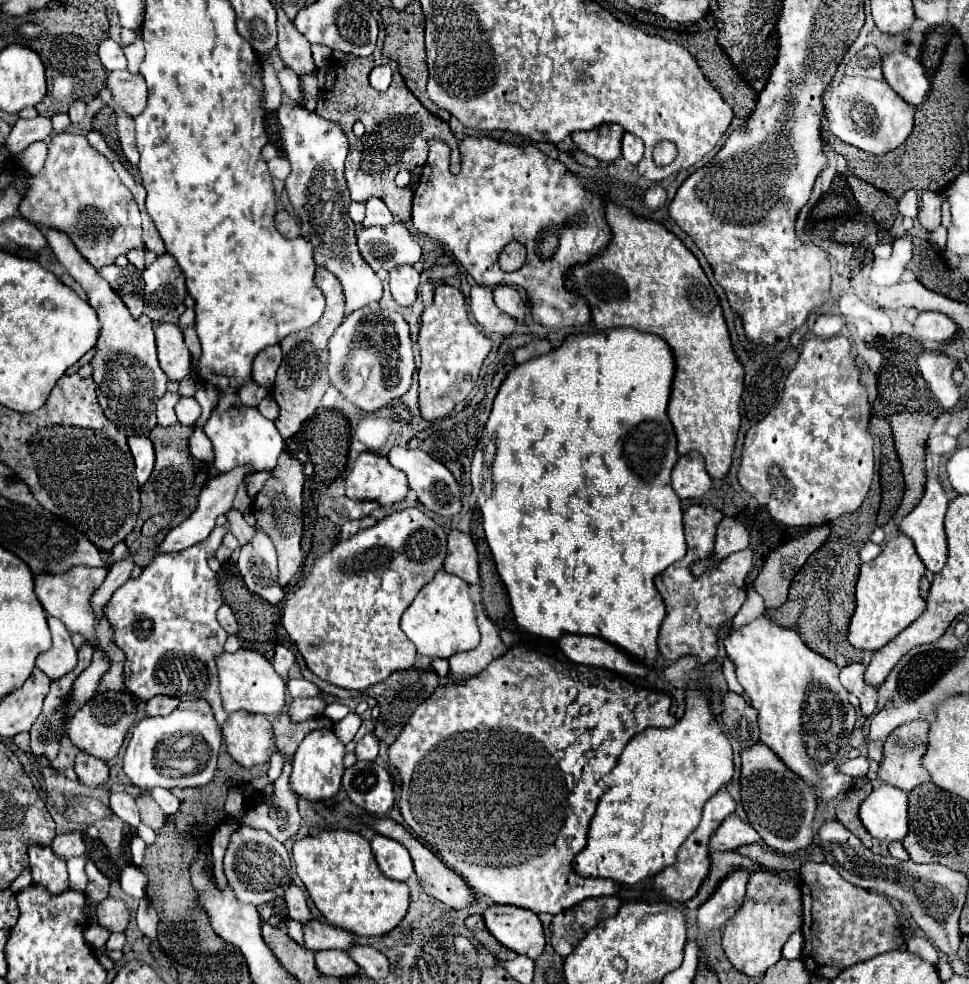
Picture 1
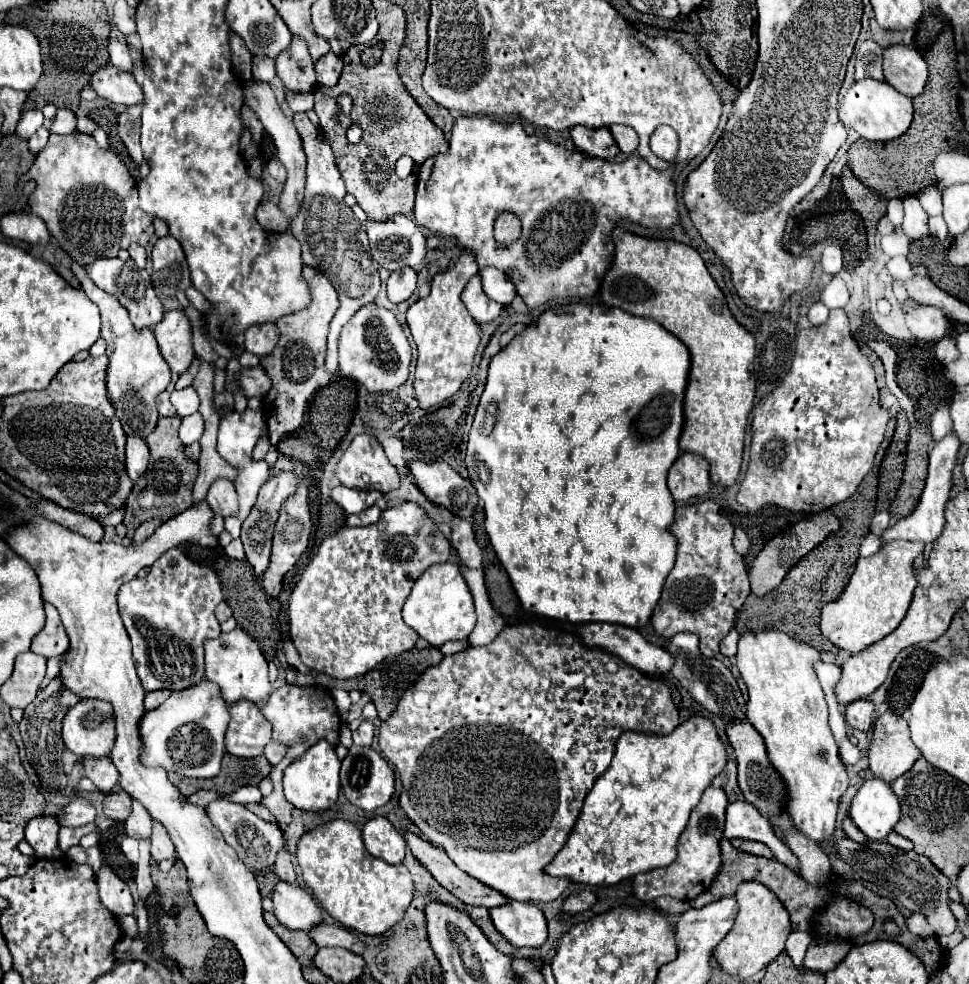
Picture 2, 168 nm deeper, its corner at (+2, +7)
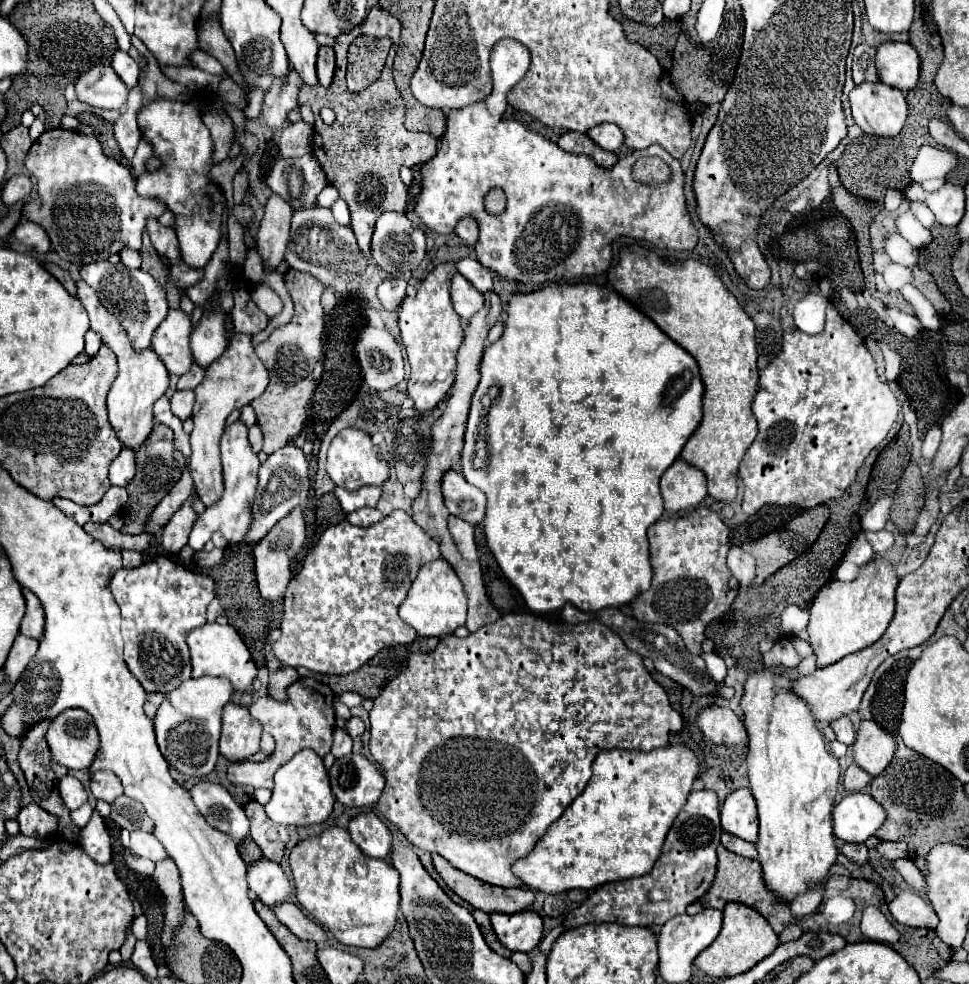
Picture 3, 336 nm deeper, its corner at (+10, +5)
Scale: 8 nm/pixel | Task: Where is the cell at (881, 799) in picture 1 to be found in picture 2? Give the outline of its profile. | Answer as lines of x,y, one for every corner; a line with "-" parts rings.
866,779
852,799
850,817
868,839
886,839
900,821
898,797
886,781

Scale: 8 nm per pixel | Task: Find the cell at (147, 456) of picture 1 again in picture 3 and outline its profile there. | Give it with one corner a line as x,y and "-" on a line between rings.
122,447
120,455
112,461
110,465
110,483
118,487
126,487
130,479
134,477
136,471
136,461
134,461
134,451
128,451
128,447

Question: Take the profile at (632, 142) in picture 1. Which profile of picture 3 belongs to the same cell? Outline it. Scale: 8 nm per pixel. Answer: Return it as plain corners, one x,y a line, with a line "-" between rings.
600,123
600,125
592,127
592,131
588,131
586,135
598,147
602,147
606,151
616,151
624,143
624,135
622,135
620,127
616,127
614,123

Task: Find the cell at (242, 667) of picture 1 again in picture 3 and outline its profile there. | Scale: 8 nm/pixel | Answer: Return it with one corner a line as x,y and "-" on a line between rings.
206,623
204,627
196,627
188,633
186,637
190,657
192,657
192,677
204,677
204,675
214,675
214,677
226,677
232,681
232,687
240,693
248,691
252,687
252,681
256,677
256,665
250,657
248,647
236,633
232,625
220,625
220,623

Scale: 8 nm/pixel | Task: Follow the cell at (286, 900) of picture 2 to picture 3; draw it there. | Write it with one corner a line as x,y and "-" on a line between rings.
266,857
250,863
246,877
248,877
248,887
268,907
278,903
278,899
288,899
288,895
292,893
290,879
282,871
282,867

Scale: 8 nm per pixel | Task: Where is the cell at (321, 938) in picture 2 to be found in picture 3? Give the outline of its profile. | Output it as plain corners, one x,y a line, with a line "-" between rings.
286,899
286,901
280,901
276,905
272,905
272,911
274,915
278,917
278,921
282,925
286,925
296,937
300,939
308,939
308,941
314,941
318,945
324,945
326,943
326,933
320,925
316,925
312,919
308,919
300,905
296,903
296,899

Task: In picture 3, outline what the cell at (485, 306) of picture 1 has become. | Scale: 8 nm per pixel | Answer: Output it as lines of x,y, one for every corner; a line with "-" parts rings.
454,273
452,277
452,287
450,287
450,295
452,295
452,303
456,313
460,315
460,319
466,323
476,311
480,311
482,307
482,293
476,291
476,287
472,287
472,283
468,283
460,273

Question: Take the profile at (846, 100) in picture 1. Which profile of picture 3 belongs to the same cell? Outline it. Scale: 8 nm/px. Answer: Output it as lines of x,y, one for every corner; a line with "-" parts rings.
882,81
862,83
850,91
852,117
866,135
896,137
908,117
906,95

